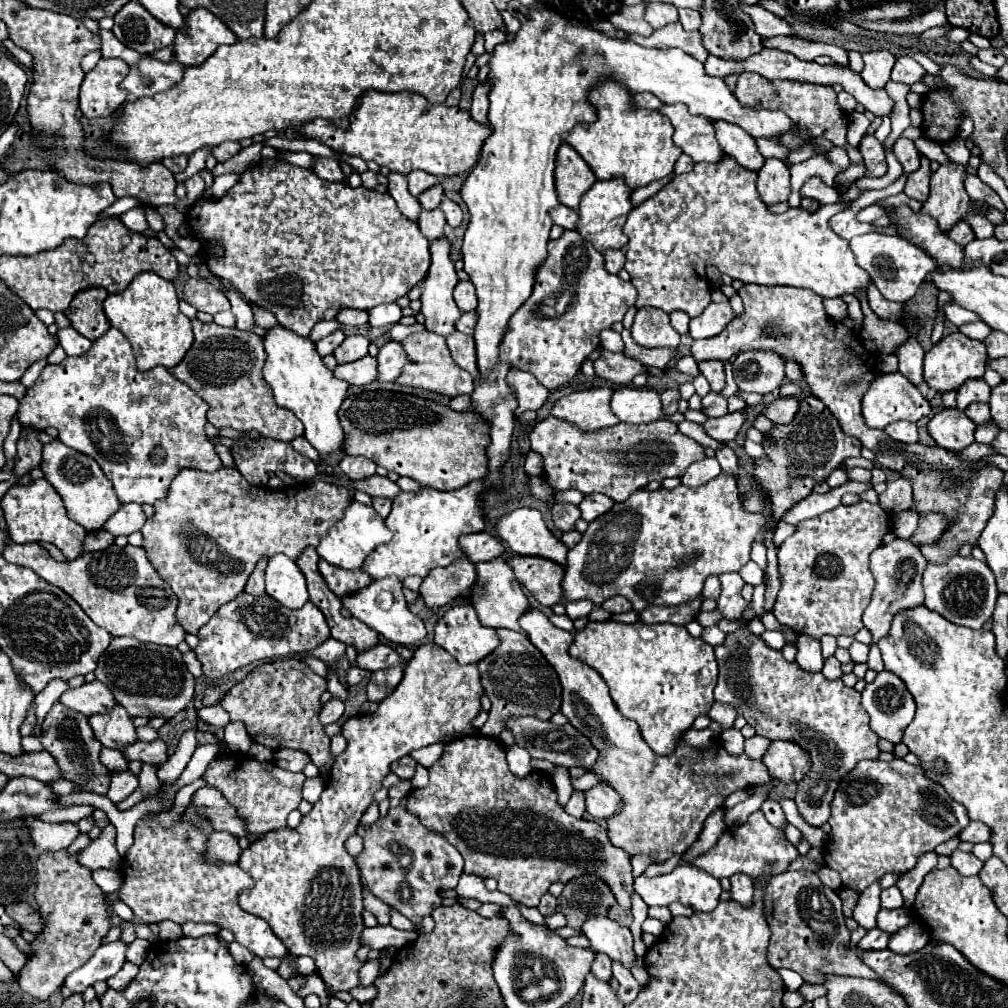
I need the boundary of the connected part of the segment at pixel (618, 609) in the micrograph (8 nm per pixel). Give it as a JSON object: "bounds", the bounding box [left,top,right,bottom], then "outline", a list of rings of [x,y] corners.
{"bounds":[602,597,632,613],"outline":[[[610,597],[608,601],[602,603],[602,607],[608,611],[608,613],[630,613],[632,611],[632,605],[626,597]]]}

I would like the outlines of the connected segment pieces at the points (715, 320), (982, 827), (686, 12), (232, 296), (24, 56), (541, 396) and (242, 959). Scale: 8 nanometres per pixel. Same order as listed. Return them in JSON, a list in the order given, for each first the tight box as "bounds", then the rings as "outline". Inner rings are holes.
[{"bounds":[690,303,734,339],"outline":[[[710,303],[702,315],[690,321],[690,335],[694,339],[708,339],[718,335],[734,319],[730,303]]]},{"bounds":[960,821,990,843],"outline":[[[970,821],[970,825],[960,833],[960,839],[970,841],[970,843],[990,841],[990,827],[986,823],[980,823],[980,821]]]},{"bounds":[678,9,700,31],"outline":[[[678,9],[680,13],[680,23],[684,29],[692,31],[692,29],[698,29],[700,27],[700,13],[694,11],[694,9]]]},{"bounds":[226,287,256,329],"outline":[[[232,287],[226,289],[226,297],[232,303],[232,309],[230,311],[236,317],[236,327],[238,329],[254,329],[256,327],[256,321],[254,321],[254,311],[252,311],[250,303],[246,299],[242,299]]]},{"bounds":[2,39,34,69],"outline":[[[6,39],[4,43],[2,43],[10,53],[12,53],[12,57],[20,63],[20,65],[24,65],[26,69],[34,69],[34,61],[32,61],[32,57],[24,51],[24,49],[20,49],[20,47],[16,47],[10,39]]]},{"bounds":[508,367,548,417],"outline":[[[514,367],[508,373],[508,385],[510,385],[510,389],[518,401],[518,407],[514,411],[516,417],[520,417],[522,413],[526,413],[530,409],[538,411],[548,397],[546,387],[542,387],[538,381],[534,381],[534,377],[530,373],[518,371]]]},{"bounds":[230,941,254,965],"outline":[[[232,941],[230,945],[230,953],[232,953],[232,957],[240,963],[240,965],[248,965],[250,961],[252,961],[252,957],[254,957],[254,953],[252,951],[248,951],[246,947],[242,947],[242,945],[238,945],[236,941]]]}]

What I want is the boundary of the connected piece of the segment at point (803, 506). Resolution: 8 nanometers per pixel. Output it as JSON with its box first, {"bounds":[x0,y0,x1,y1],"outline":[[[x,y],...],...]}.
{"bounds":[782,481,872,525],"outline":[[[848,481],[848,483],[840,485],[840,487],[830,489],[830,491],[824,493],[824,495],[810,493],[810,497],[806,497],[806,499],[798,501],[796,505],[792,505],[792,507],[782,515],[782,521],[796,525],[796,523],[800,523],[800,521],[804,521],[804,519],[816,517],[816,515],[820,515],[820,513],[824,513],[824,511],[830,511],[830,509],[838,507],[840,501],[842,501],[842,497],[844,497],[846,493],[858,493],[858,495],[860,495],[860,493],[868,491],[870,487],[872,487],[872,483]]]}

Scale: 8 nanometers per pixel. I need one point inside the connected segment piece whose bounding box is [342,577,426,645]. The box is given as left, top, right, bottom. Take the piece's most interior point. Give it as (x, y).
(382, 606)

